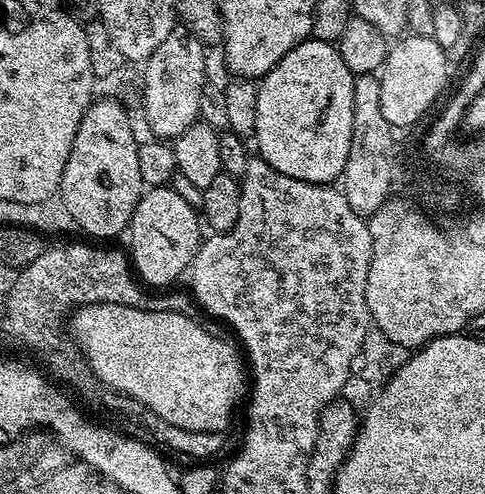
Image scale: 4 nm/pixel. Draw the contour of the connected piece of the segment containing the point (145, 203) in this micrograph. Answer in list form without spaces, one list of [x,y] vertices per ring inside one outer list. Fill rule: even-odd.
[[[169,187],[147,188],[136,203],[136,211],[132,211],[132,219],[128,226],[128,257],[137,276],[141,280],[143,277],[150,285],[173,286],[170,284],[181,273],[183,276],[189,270],[190,261],[198,249],[198,225],[200,226],[199,210],[193,209],[181,195],[176,195],[176,191]]]

